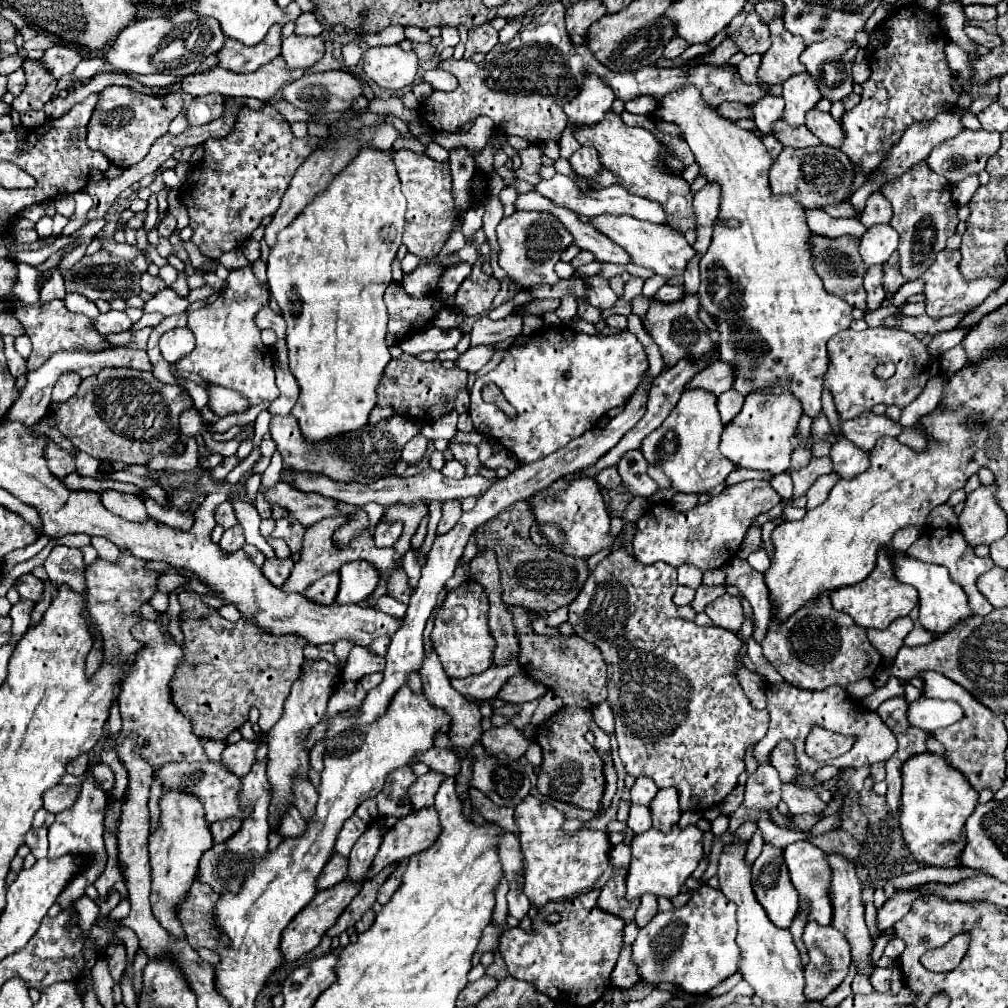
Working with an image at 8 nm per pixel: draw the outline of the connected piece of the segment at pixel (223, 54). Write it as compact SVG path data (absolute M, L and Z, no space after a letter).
M275 24L271 32L257 44L245 46L239 40L227 38L227 44L219 50L219 66L231 72L255 72L263 64L271 62L281 54L281 26Z

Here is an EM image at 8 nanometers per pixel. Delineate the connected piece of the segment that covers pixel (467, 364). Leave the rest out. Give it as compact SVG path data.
M475 346L469 348L465 354L461 354L455 360L455 366L465 372L477 372L491 360L491 356L493 356L493 346Z

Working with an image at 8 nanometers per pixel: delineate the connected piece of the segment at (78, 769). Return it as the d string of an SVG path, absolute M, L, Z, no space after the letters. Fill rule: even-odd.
M81 754L71 764L67 764L67 772L73 774L73 776L83 776L83 772L87 772L87 768L89 768L87 754Z

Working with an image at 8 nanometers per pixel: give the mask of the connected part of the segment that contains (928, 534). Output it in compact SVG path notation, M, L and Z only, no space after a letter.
M925 528L923 534L919 536L919 540L907 550L907 554L911 558L919 558L921 562L927 562L927 564L939 564L939 566L945 566L951 574L951 580L957 582L965 594L969 596L969 604L971 604L971 610L979 616L987 616L993 606L987 602L987 598L977 590L977 578L981 574L985 574L993 562L989 558L979 558L975 556L973 548L967 548L967 542L963 540L963 534L959 530L953 530L953 528Z

